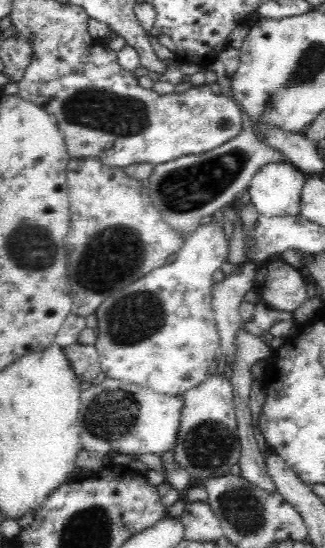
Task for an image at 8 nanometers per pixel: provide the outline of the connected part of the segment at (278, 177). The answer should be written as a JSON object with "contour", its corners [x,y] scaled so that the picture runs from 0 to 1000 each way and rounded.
{"contour":[[[889,296],[806,303],[763,336],[772,372],[791,391],[846,396],[926,392],[926,354],[945,319]]]}

